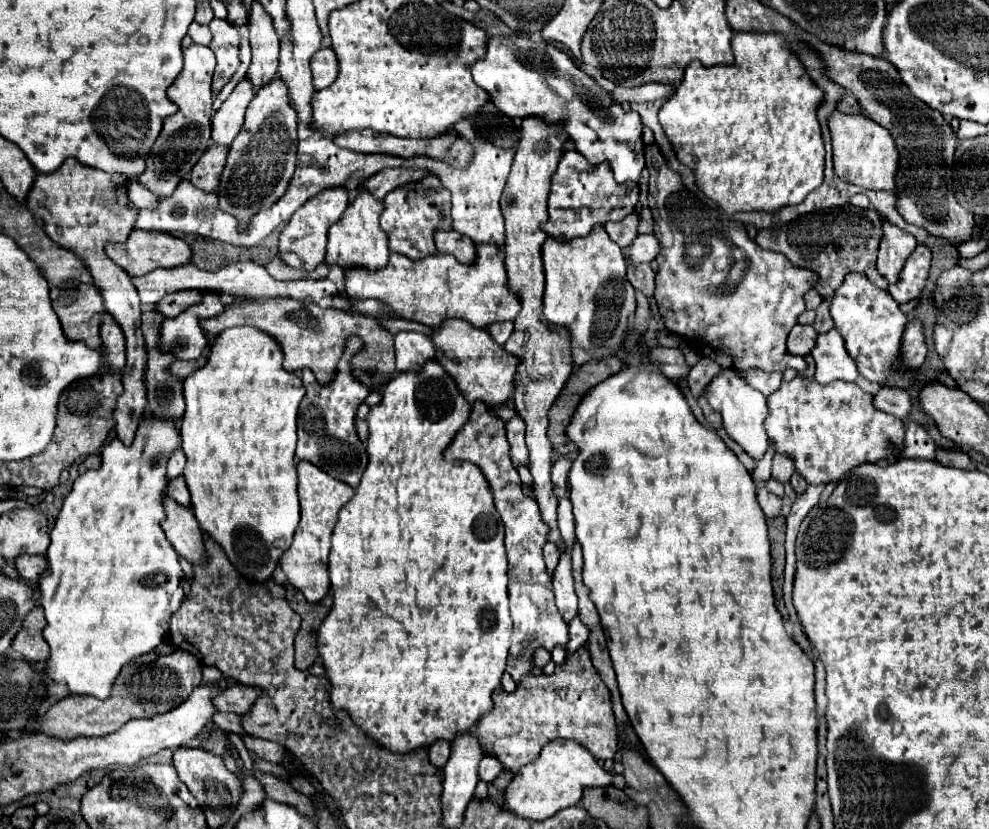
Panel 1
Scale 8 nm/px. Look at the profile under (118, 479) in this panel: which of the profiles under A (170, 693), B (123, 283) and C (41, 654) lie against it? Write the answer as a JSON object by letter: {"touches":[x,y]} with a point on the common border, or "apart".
{"A":{"touches":[111,686]},"B":{"touches":[134,435]},"C":{"touches":[43,634]}}

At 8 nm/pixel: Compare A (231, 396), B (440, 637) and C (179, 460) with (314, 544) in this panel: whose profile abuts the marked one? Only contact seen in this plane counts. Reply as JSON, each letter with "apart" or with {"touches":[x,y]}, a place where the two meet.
{"A":{"touches":[299,511]},"B":{"touches":[330,543]},"C":"apart"}

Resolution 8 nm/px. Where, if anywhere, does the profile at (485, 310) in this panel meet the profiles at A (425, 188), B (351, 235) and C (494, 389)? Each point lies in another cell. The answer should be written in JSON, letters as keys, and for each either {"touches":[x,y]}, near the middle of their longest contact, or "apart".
{"A":{"touches":[412,259]},"B":{"touches":[371,271]},"C":{"touches":[465,321]}}

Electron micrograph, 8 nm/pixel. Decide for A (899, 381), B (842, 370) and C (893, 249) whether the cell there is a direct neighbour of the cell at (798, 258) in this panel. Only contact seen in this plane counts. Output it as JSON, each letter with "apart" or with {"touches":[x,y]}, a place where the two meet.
{"A":{"touches":[841,284]},"B":{"touches":[826,331]},"C":{"touches":[877,252]}}

